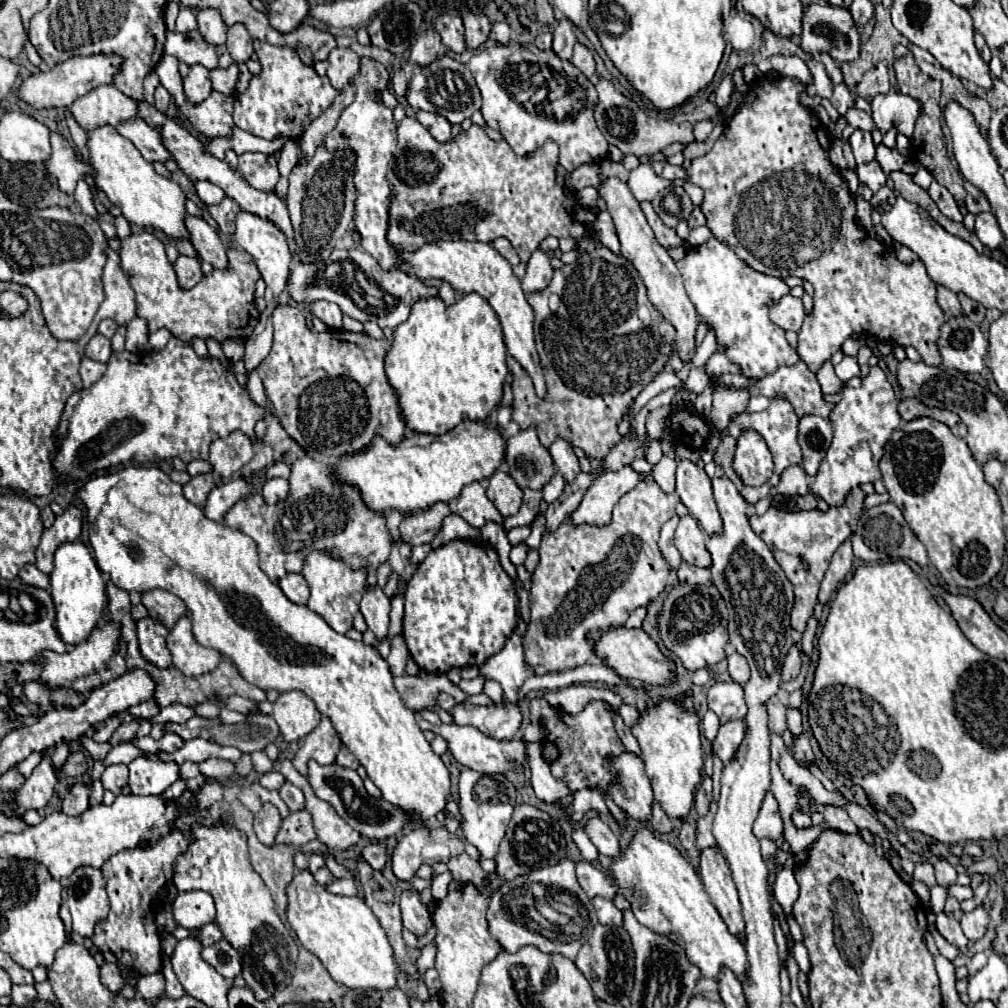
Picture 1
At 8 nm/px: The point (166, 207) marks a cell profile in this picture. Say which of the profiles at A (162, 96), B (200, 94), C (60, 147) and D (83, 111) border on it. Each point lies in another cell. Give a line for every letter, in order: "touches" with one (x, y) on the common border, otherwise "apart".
A: apart
B: apart
C: touches (91, 167)
D: touches (102, 124)

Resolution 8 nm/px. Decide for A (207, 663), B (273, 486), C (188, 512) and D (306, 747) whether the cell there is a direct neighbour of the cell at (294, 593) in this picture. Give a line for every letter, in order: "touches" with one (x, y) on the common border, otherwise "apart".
A: apart
B: apart
C: touches (289, 598)
D: apart

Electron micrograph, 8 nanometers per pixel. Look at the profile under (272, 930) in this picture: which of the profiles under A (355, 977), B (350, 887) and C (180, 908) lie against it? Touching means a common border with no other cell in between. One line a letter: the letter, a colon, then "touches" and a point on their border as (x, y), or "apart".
A: touches (294, 936)
B: apart
C: touches (206, 892)

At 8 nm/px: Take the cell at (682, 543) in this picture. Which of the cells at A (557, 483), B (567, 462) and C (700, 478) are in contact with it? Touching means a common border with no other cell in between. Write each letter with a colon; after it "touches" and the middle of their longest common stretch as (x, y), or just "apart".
A: apart
B: apart
C: touches (699, 524)

